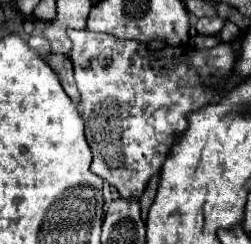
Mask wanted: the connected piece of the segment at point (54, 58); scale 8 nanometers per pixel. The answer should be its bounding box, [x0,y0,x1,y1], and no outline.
[44,53,80,103]

